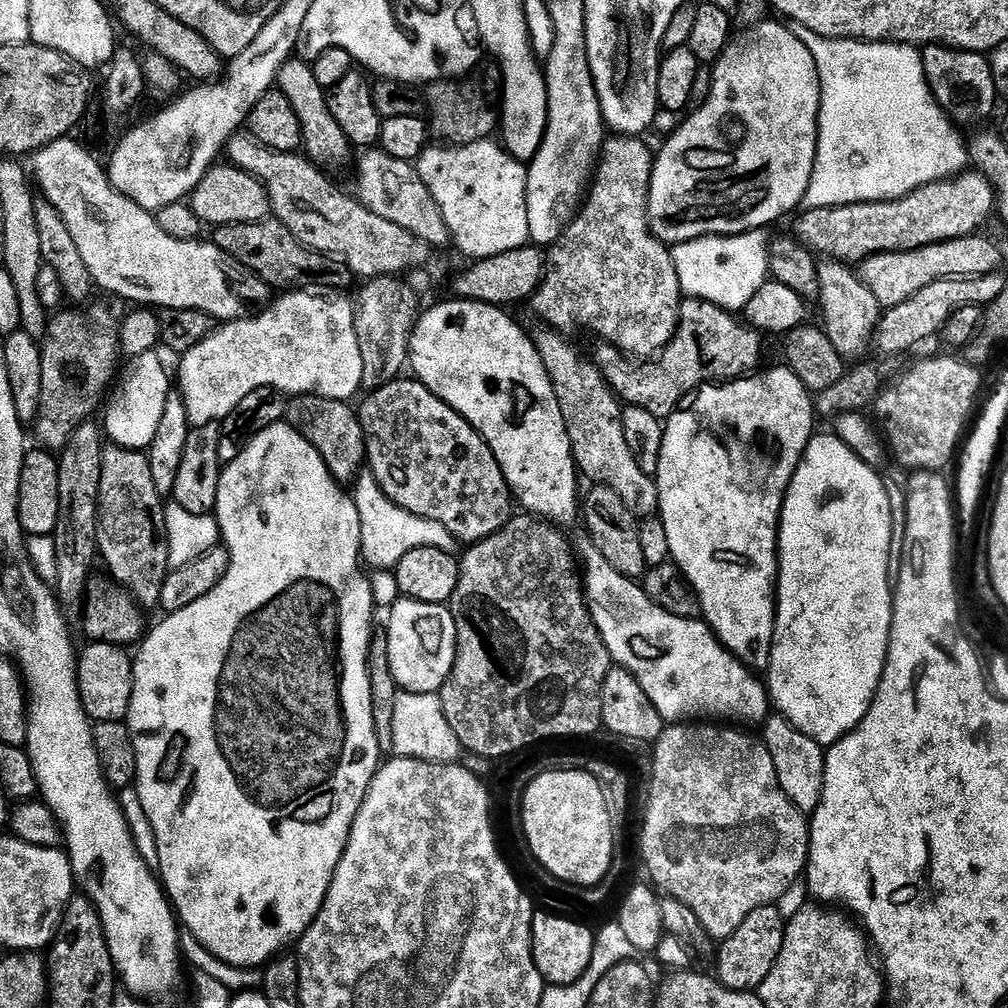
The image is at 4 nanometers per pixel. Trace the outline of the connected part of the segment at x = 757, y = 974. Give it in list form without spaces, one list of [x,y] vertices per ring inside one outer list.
[[[775,906],[759,908],[742,922],[734,934],[730,934],[719,945],[720,957],[716,960],[716,972],[721,984],[731,992],[755,993],[766,982],[770,970],[774,970],[774,962],[778,962],[778,954],[782,950],[786,921]]]

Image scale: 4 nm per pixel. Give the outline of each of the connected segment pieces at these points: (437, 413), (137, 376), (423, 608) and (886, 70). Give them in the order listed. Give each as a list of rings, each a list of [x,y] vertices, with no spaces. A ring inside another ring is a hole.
[[[397,378],[392,380],[384,388],[377,388],[371,393],[372,396],[364,405],[358,408],[358,417],[360,424],[364,428],[364,440],[367,444],[367,461],[370,471],[376,477],[376,481],[380,483],[380,489],[384,492],[389,500],[407,509],[408,512],[415,516],[421,516],[427,520],[438,522],[442,526],[446,526],[446,530],[450,530],[450,534],[457,542],[464,546],[479,544],[481,540],[487,539],[488,536],[495,535],[496,532],[503,531],[504,527],[514,518],[512,512],[512,504],[514,508],[514,493],[508,486],[508,480],[502,474],[502,466],[498,466],[498,458],[494,458],[494,454],[490,450],[490,446],[478,434],[478,430],[474,430],[474,426],[470,426],[470,422],[466,422],[466,418],[462,418],[456,413],[446,402],[442,402],[442,398],[438,398],[428,387],[415,378]]]
[[[159,351],[147,352],[141,356],[133,356],[127,361],[128,369],[124,372],[124,377],[115,385],[106,407],[103,409],[104,420],[103,427],[106,429],[106,436],[113,445],[119,446],[125,450],[146,450],[154,442],[154,436],[158,434],[158,422],[162,422],[162,410],[166,410],[166,398],[170,395],[168,388],[168,372],[164,369],[164,364],[160,361],[161,353]]]
[[[407,598],[397,599],[392,613],[388,616],[388,661],[397,685],[405,692],[439,693],[452,675],[452,667],[456,665],[456,623],[452,617],[451,607],[430,602],[418,602]]]
[[[801,24],[795,25],[792,32],[796,38],[805,44],[810,54],[814,56],[814,62],[817,63],[818,74],[821,82],[821,106],[820,106],[820,122],[819,122],[819,140],[824,143],[824,148],[834,150],[834,126],[838,124],[846,124],[846,114],[852,114],[854,120],[850,120],[852,128],[850,128],[850,138],[852,138],[852,148],[858,148],[860,152],[854,154],[854,162],[852,162],[852,154],[844,154],[850,164],[848,166],[834,166],[832,164],[824,164],[824,170],[820,170],[820,163],[814,162],[813,176],[810,178],[806,204],[808,208],[837,208],[838,206],[846,206],[847,204],[865,204],[866,202],[874,202],[875,200],[899,200],[900,197],[910,194],[916,188],[921,188],[927,184],[933,184],[936,180],[949,179],[948,175],[942,172],[942,142],[936,142],[936,126],[934,126],[934,110],[928,110],[928,100],[926,98],[926,90],[928,83],[924,77],[924,62],[921,53],[915,47],[906,44],[889,44],[887,42],[865,42],[863,40],[827,40],[824,36],[814,34],[814,30],[806,30],[806,26]],[[878,110],[886,110],[884,114],[884,122],[880,124],[880,114]]]

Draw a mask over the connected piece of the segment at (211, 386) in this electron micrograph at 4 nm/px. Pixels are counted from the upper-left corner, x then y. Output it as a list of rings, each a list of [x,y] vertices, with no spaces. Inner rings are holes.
[[[292,290],[281,296],[284,297],[274,301],[265,312],[257,311],[251,318],[225,323],[198,346],[183,353],[180,390],[192,428],[227,420],[238,402],[259,388],[277,388],[285,394],[315,393],[347,402],[356,391],[364,388],[362,346],[356,329],[357,305],[344,297],[347,295],[317,294],[312,290]]]

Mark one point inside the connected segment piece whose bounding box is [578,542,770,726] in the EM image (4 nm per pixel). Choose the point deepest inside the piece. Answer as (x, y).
(690, 676)

